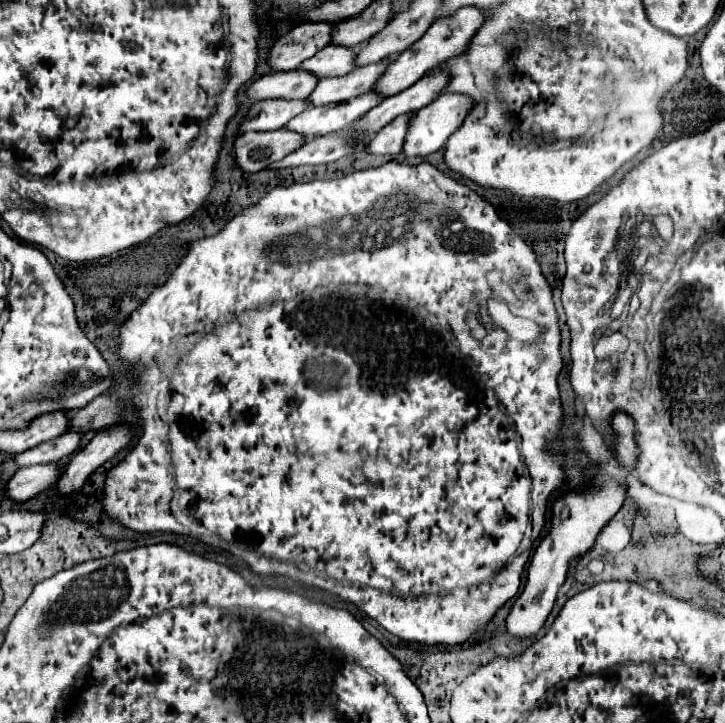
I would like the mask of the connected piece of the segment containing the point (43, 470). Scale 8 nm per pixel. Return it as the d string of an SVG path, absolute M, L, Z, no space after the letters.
M62 462L20 468L8 482L8 496L16 502L26 502L26 500L38 496L40 492L56 486L62 472L64 472Z

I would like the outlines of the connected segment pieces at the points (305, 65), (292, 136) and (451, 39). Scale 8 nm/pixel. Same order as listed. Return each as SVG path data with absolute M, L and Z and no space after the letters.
M328 44L316 56L304 60L300 64L300 70L312 72L318 78L330 78L330 76L344 76L356 68L356 56L358 48L344 48L338 44Z
M278 128L276 132L246 132L238 136L234 154L244 172L260 172L288 156L288 152L294 152L298 146L304 146L304 140L300 140L296 132Z
M464 6L456 14L436 20L428 28L428 32L416 44L412 44L412 48L404 50L400 56L396 56L396 60L388 66L388 70L384 72L384 76L378 80L378 84L374 88L382 96L394 96L394 94L406 90L408 86L416 84L416 80L420 80L426 72L446 64L448 58L464 54L468 50L468 44L470 44L472 36L476 36L476 32L482 24L484 24L484 14L478 8L472 8L472 6Z

